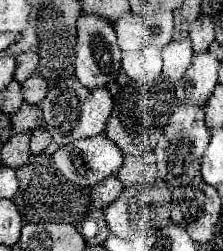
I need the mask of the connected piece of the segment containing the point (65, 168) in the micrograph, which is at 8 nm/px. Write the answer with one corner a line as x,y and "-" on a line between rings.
105,135
73,141
71,147
61,147
53,153
53,165
61,177
81,187
91,187
103,177
117,173
123,163
121,149

